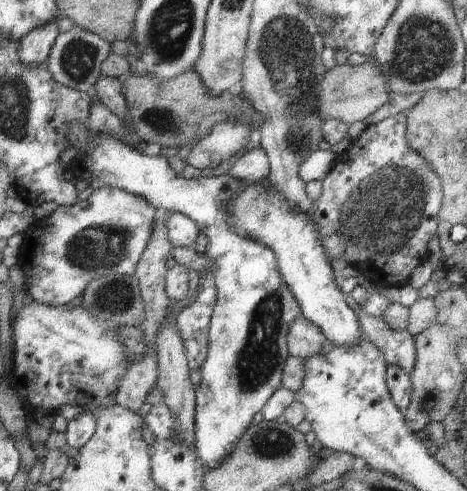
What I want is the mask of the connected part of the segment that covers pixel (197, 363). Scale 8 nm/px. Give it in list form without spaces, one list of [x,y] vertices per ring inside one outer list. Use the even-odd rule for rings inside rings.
[[[205,282],[192,305],[186,306],[177,317],[177,331],[185,344],[189,369],[202,370],[208,359],[211,320],[217,306],[217,289]]]

